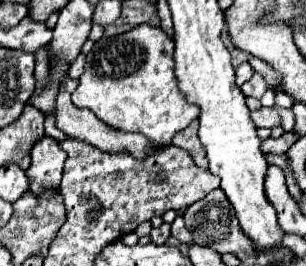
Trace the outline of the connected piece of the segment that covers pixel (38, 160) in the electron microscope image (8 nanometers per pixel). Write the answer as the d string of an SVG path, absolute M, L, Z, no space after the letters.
M44 135L30 151L32 165L26 175L30 179L30 191L40 195L44 189L58 187L62 181L62 167L66 161L66 151L62 151L60 143L48 135Z

